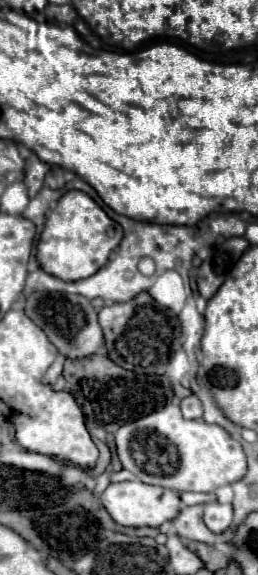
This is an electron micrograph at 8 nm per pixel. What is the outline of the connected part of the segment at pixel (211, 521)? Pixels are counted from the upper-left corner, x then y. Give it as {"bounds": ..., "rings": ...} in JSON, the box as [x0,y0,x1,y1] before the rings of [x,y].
{"bounds":[204,503,232,533],"rings":[[[208,503],[204,509],[204,523],[212,533],[224,533],[232,523],[232,505]]]}

